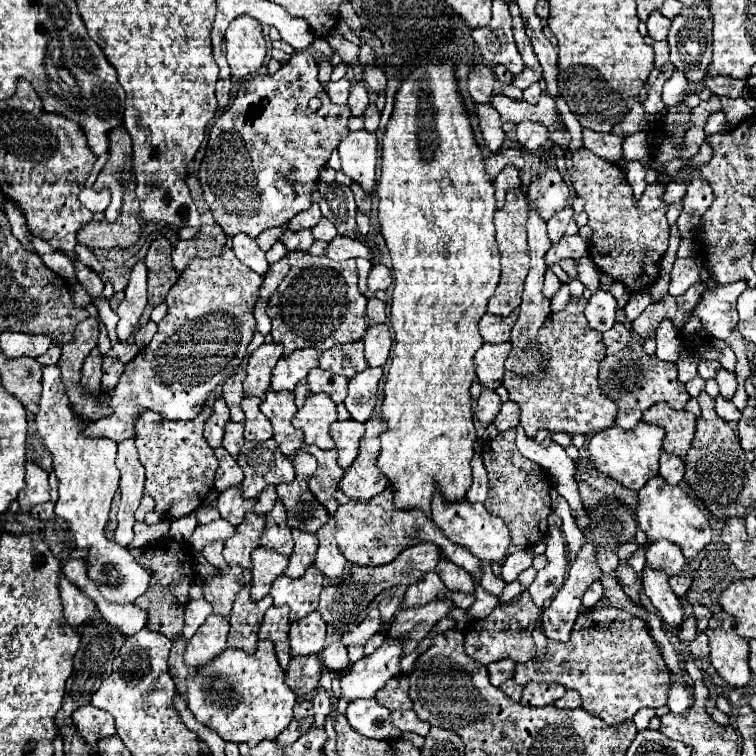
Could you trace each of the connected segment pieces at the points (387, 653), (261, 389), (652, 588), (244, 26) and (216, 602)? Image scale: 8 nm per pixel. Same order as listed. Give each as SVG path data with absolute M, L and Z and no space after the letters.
M386 638L378 650L358 660L352 666L352 670L340 678L342 680L340 696L346 698L348 702L356 698L374 698L374 694L390 678L402 674L400 658L402 658L400 642L388 642Z
M276 342L262 344L256 348L248 358L248 376L244 380L244 394L264 398L266 390L270 388L272 368L282 356L282 348Z
M644 566L642 586L644 586L644 594L652 600L654 608L658 610L662 620L666 624L670 624L674 628L674 632L678 632L678 628L682 624L682 608L680 608L678 596L672 592L672 588L668 584L668 578L670 576L666 576L664 572Z
M248 16L236 18L226 30L226 58L232 70L232 76L244 78L254 74L266 58L266 42L262 26Z
M226 566L224 570L218 570L214 576L208 576L204 580L202 586L204 598L212 604L216 614L228 616L238 590L242 590L250 582L252 582L252 574L248 568Z

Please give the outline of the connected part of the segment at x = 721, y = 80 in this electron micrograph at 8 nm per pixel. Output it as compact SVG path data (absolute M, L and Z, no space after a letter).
M706 76L704 82L716 96L740 98L740 96L744 96L744 90L746 90L746 80L736 80L730 76L714 76L714 78Z

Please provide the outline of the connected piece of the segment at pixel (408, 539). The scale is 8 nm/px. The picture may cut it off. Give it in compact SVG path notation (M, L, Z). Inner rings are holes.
M340 490L336 492L338 500L338 510L334 514L336 520L336 530L334 536L338 540L338 548L344 554L344 558L350 564L358 566L380 566L392 562L402 550L418 544L418 542L432 542L440 546L446 552L446 558L470 572L472 576L480 578L480 560L464 550L462 546L456 546L450 538L444 536L444 532L422 512L422 510L396 510L396 504L392 502L392 490L380 492L376 498L370 498L368 502L356 502L342 494Z

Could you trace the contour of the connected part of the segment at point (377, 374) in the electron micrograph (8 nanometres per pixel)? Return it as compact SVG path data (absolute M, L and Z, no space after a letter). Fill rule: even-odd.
M366 368L364 372L352 376L348 386L348 396L344 400L352 420L366 422L372 416L380 378L382 378L382 368Z

